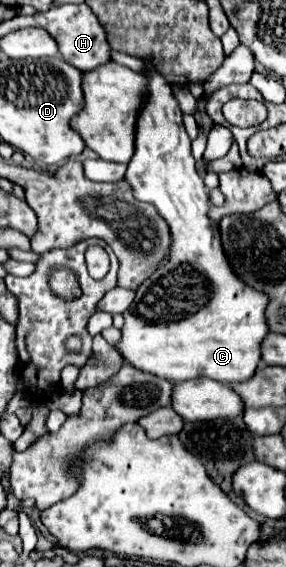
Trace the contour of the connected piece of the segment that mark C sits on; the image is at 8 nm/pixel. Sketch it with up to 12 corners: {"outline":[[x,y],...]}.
{"outline":[[145,57],[125,181],[171,227],[115,347],[247,381],[267,297],[233,275],[183,111]]}

